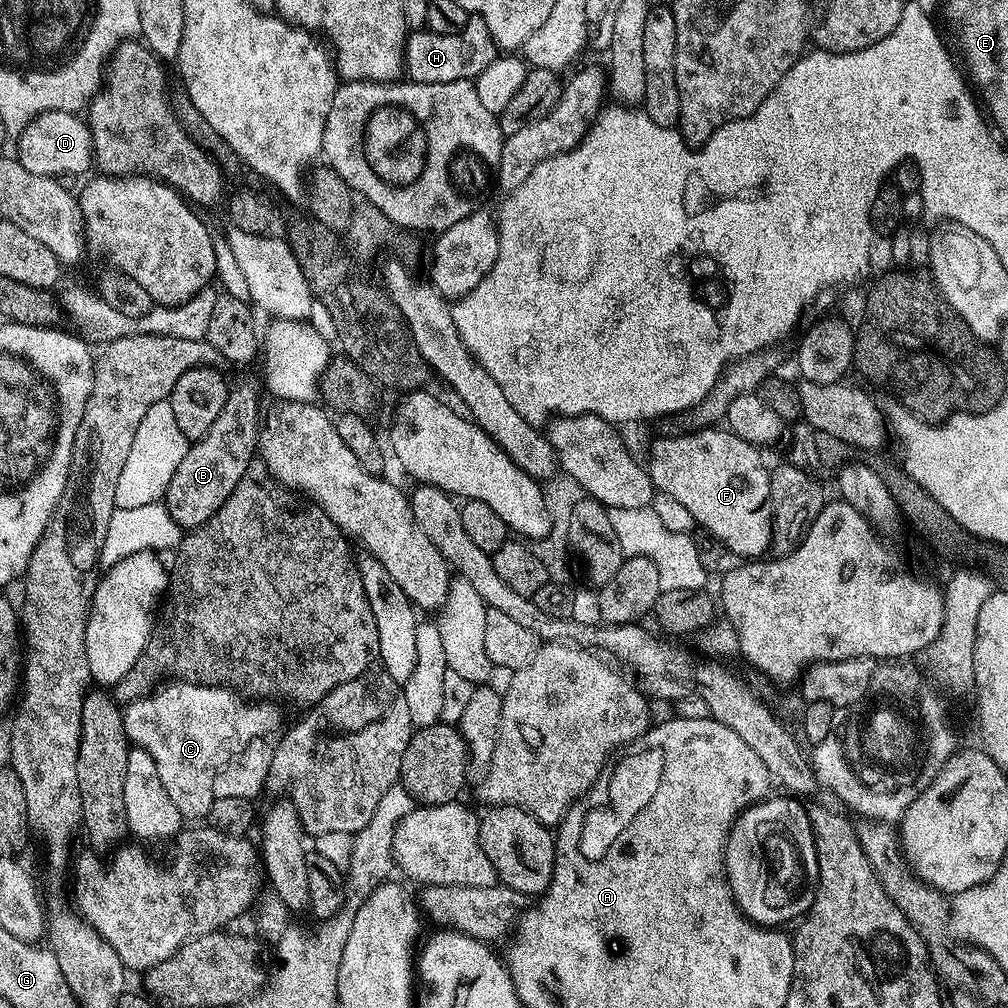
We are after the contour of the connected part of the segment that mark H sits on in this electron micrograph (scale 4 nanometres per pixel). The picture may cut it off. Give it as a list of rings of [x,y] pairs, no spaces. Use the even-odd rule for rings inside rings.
[[[469,15],[467,26],[454,34],[438,34],[421,30],[411,33],[405,52],[405,69],[407,77],[418,84],[434,82],[475,81],[492,62],[498,59],[500,50],[489,27],[480,16]]]

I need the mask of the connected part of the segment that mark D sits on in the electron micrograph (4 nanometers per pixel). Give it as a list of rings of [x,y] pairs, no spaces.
[[[46,112],[33,118],[19,136],[19,162],[33,174],[65,178],[84,172],[92,164],[92,130],[76,112]]]

